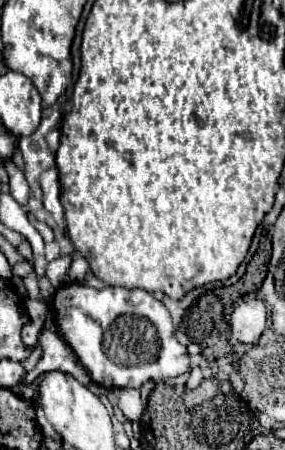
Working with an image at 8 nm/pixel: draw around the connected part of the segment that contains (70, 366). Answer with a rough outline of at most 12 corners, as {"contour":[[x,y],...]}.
{"contour":[[40,329],[38,345],[44,357],[28,371],[22,383],[32,383],[40,373],[70,373],[88,385],[82,363],[56,329]]}

